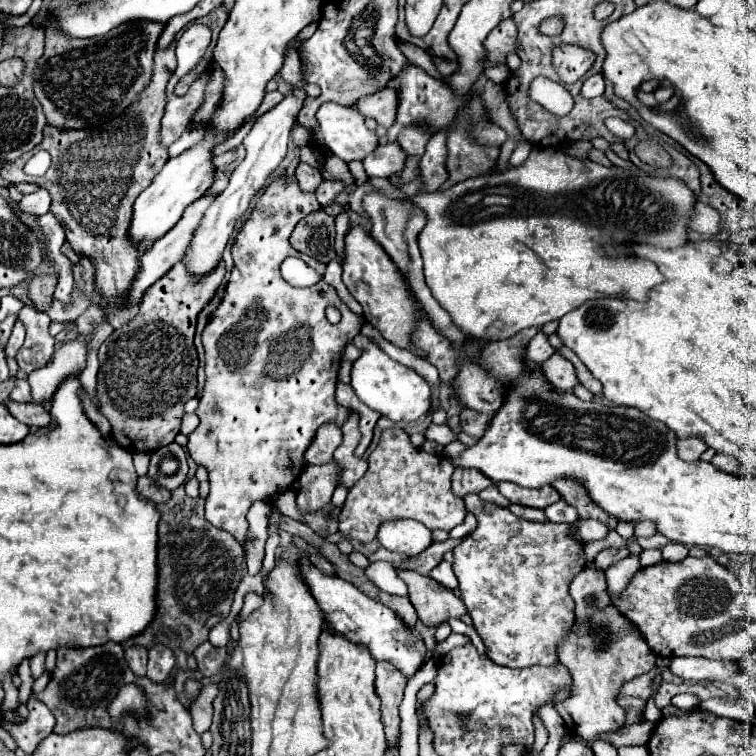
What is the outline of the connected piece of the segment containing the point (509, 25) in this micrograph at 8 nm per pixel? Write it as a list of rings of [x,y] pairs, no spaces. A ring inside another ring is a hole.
[[[512,18],[502,22],[502,26],[496,26],[486,38],[486,50],[490,50],[490,58],[486,66],[496,64],[496,60],[504,60],[510,52],[516,52],[518,48],[516,38],[518,38],[518,28]]]

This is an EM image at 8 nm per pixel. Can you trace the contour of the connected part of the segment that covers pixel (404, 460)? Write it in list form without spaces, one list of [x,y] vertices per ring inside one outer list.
[[[388,428],[384,430],[376,450],[368,456],[368,472],[348,490],[348,498],[342,506],[342,512],[338,516],[338,530],[344,538],[370,542],[376,538],[378,526],[386,520],[394,518],[414,518],[418,522],[424,522],[428,530],[452,530],[458,526],[466,516],[466,506],[462,498],[456,498],[450,488],[450,476],[455,467],[449,458],[438,458],[436,454],[428,454],[422,448],[412,446],[410,436],[402,428]]]

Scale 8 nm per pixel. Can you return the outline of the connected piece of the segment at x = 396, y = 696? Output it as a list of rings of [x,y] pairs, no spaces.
[[[378,662],[376,666],[376,690],[378,696],[382,700],[382,724],[384,724],[384,732],[388,742],[396,742],[398,738],[398,724],[400,724],[400,716],[398,716],[398,706],[402,702],[402,694],[406,688],[406,676],[392,666],[392,662]]]

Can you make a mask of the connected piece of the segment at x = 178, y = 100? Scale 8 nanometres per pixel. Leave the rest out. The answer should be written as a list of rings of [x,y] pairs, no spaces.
[[[172,74],[168,80],[168,86],[166,86],[166,108],[164,108],[160,134],[158,134],[158,142],[166,148],[170,144],[174,144],[182,136],[182,132],[192,124],[198,108],[204,102],[206,84],[210,82],[210,76],[196,78],[194,84],[190,86],[190,92],[186,92],[184,96],[174,94],[176,82],[178,82],[178,78],[176,78],[176,74]]]

